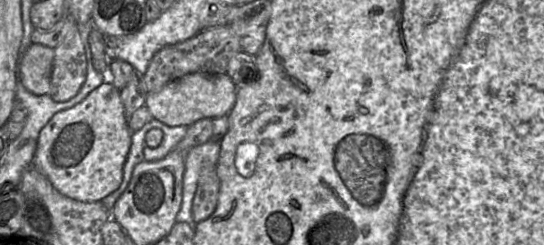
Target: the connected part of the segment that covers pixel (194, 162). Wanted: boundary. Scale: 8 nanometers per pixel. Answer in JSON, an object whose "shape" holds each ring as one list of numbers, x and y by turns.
{"shape":[[208,140,204,144,193,147,185,158,182,183,182,202,176,215,176,222,186,222,195,228,192,217,192,200,197,188,201,169,207,165,216,165,220,153,220,142]]}

